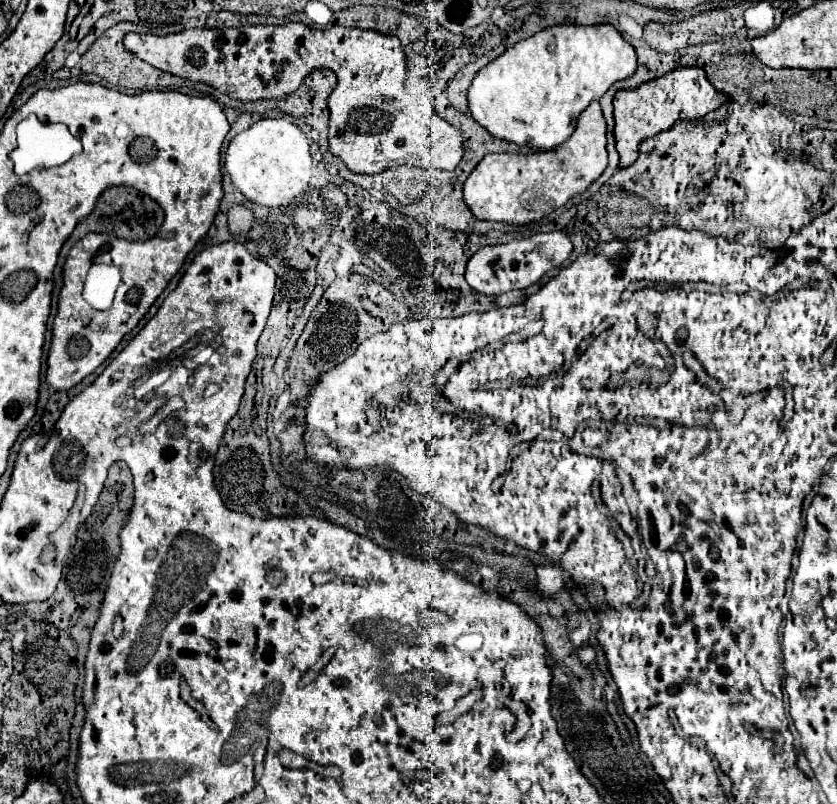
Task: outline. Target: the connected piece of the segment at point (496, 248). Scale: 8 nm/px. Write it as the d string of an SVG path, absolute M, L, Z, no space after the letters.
M560 231L536 233L528 239L510 241L504 245L488 245L470 257L466 265L466 281L472 289L484 295L500 295L512 289L526 289L540 281L546 271L560 267L570 257L572 249L572 241Z

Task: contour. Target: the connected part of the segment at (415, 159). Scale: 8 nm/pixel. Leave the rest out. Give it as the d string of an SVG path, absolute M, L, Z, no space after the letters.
M286 23L286 25L244 25L244 27L238 27L238 29L216 29L216 31L210 31L210 29L184 29L178 33L170 33L170 35L150 35L150 33L128 33L124 37L124 47L132 53L136 53L140 59L144 59L146 63L162 69L162 71L168 71L172 75L180 75L184 79L190 79L190 81L202 81L202 83L208 83L212 85L214 89L218 89L220 93L226 93L228 97L232 99L242 99L242 101L256 101L256 99L278 99L282 95L288 95L301 85L303 78L306 77L312 71L312 69L318 69L318 67L328 67L336 73L338 77L338 83L332 91L332 95L328 97L328 111L330 111L330 135L328 135L328 141L330 141L330 151L344 161L344 165L348 169L352 169L354 173L366 173L366 175L372 175L372 173L380 173L380 171L386 171L386 169L392 169L392 167L409 167L410 169L428 169L428 167L434 167L434 169L442 169L442 171L450 171L454 169L460 159L462 159L462 137L460 133L450 125L446 123L444 119L440 119L440 115L436 113L436 109L432 105L414 105L414 101L408 97L406 93L406 87L404 87L404 81L406 81L406 61L404 61L404 53L402 53L402 45L400 45L400 39L394 37L394 35L384 35L380 31L372 31L372 29L358 29L358 27L330 27L326 31L322 29L312 29L304 23Z

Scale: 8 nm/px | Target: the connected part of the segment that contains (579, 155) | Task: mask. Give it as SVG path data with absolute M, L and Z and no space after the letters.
M592 101L578 117L576 131L560 147L538 153L498 153L486 155L464 183L464 203L482 221L524 225L538 221L562 207L570 197L580 195L602 175L608 163L606 123L598 101Z

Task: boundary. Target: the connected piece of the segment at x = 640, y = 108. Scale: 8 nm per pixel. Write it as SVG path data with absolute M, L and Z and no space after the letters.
M676 67L676 71L670 71L660 79L642 83L634 91L618 91L614 99L614 119L616 119L614 137L616 137L616 149L620 153L620 167L626 167L636 161L638 145L644 139L670 129L680 119L696 121L706 113L716 111L726 101L728 97L716 91L708 83L700 67Z

